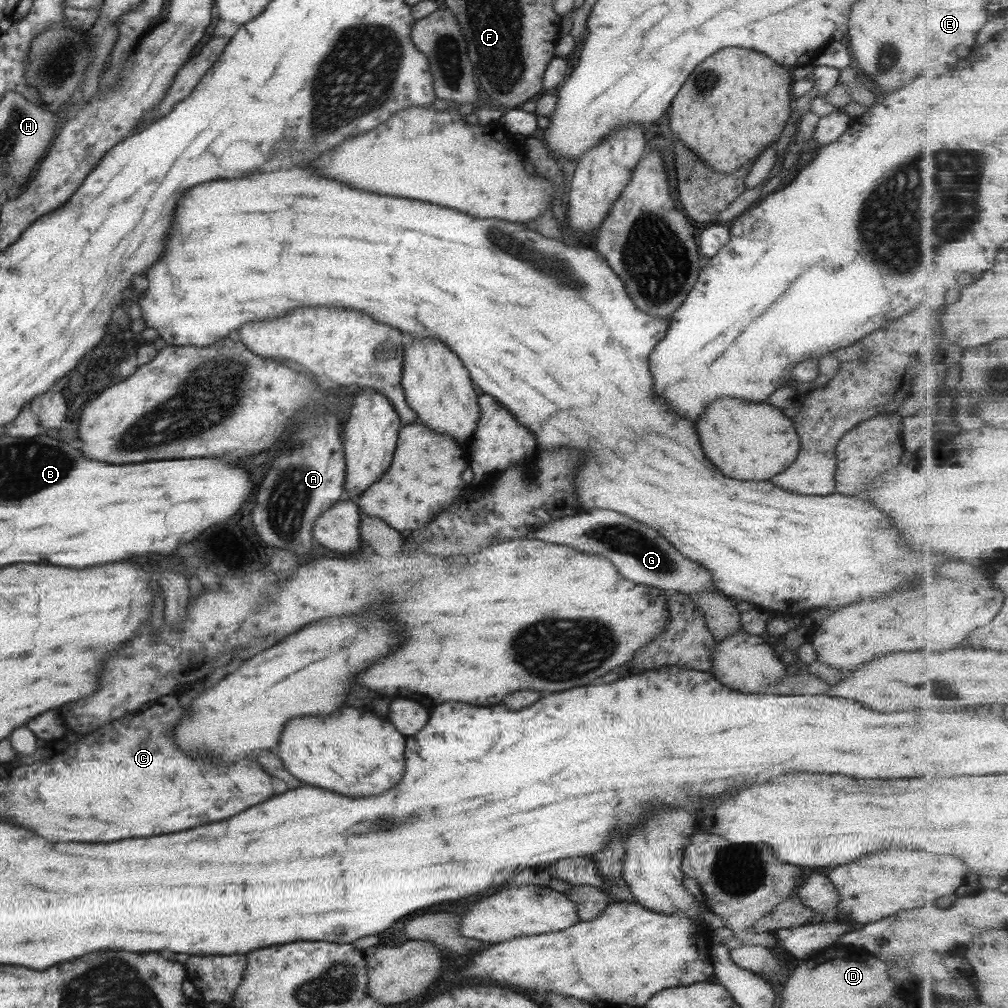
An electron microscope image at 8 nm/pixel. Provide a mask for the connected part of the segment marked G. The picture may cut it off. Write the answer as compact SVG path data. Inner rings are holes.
M593 508L579 516L564 516L541 528L535 528L535 532L531 534L543 542L570 546L582 553L597 554L607 558L609 562L613 562L613 566L623 578L635 584L690 596L704 590L714 590L712 572L685 558L666 538L659 536L659 532L651 530L648 526L641 526L627 516L619 516L611 510Z

